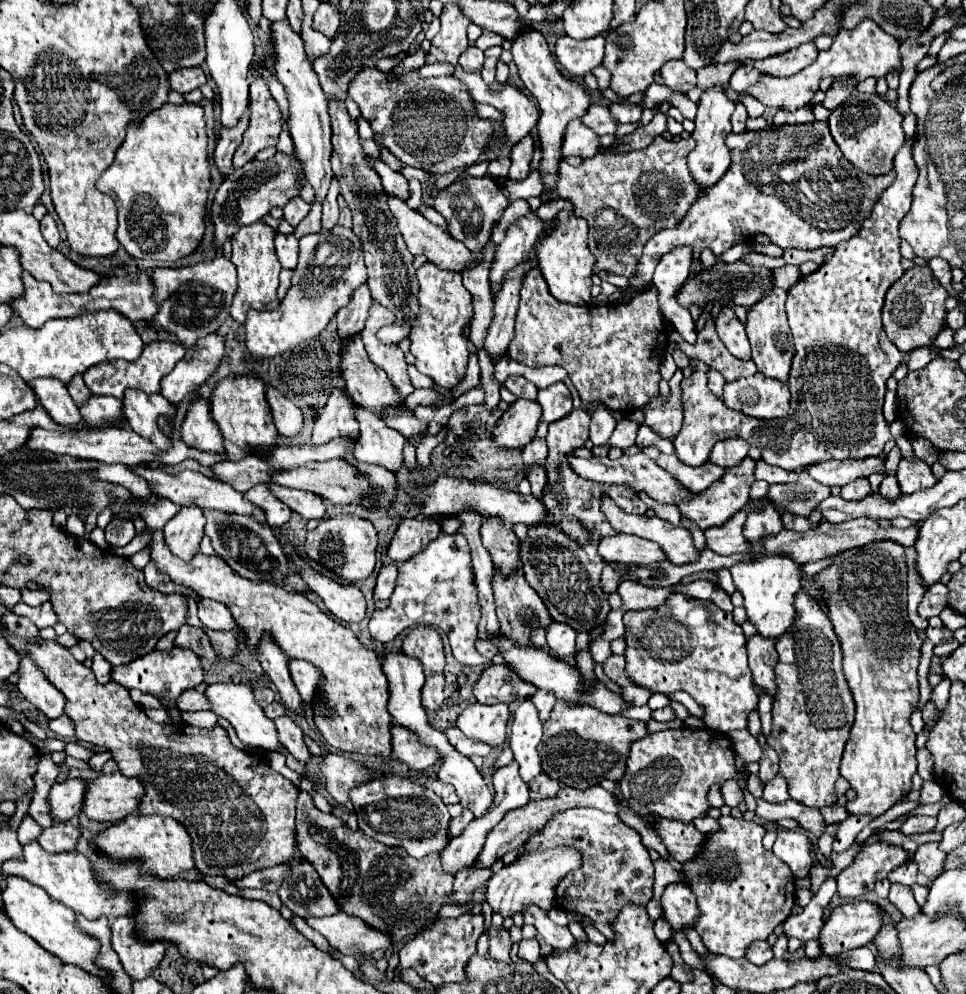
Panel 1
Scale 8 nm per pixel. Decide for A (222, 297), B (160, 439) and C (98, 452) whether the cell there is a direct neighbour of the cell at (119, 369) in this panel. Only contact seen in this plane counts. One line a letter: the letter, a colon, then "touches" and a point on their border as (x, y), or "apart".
A: touches (179, 343)
B: touches (139, 389)
C: apart

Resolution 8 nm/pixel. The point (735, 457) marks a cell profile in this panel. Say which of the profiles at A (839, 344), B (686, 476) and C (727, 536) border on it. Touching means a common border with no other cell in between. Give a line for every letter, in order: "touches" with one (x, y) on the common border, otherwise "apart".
A: touches (727, 439)
B: touches (716, 465)
C: apart

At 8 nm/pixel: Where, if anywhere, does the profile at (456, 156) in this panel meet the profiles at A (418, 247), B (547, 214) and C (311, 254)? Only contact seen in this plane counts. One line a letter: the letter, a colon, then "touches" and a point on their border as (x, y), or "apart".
A: apart
B: apart
C: apart

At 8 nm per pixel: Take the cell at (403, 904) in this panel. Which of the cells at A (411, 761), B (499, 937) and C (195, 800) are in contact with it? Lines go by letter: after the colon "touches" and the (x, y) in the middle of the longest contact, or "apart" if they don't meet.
A: apart
B: apart
C: touches (294, 819)

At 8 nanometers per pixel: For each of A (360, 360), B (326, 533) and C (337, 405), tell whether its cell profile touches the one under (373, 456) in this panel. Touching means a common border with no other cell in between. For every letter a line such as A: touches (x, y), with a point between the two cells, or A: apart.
A: touches (369, 411)
B: apart
C: touches (357, 423)

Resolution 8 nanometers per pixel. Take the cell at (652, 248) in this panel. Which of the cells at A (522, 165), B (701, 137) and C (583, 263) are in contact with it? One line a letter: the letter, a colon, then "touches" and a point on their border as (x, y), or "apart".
A: apart
B: touches (729, 165)
C: apart

